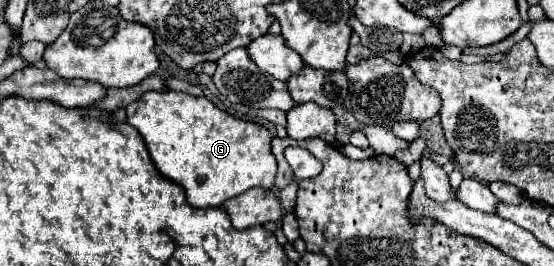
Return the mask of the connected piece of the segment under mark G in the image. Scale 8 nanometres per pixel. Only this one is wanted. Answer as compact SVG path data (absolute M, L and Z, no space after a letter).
M151 91L127 107L127 123L141 133L151 153L151 159L155 167L161 171L161 175L179 183L187 193L187 201L193 207L221 207L227 199L241 195L247 189L271 189L275 183L277 163L271 153L269 129L253 121L241 121L227 115L225 111L217 109L207 97L193 97L179 91Z

